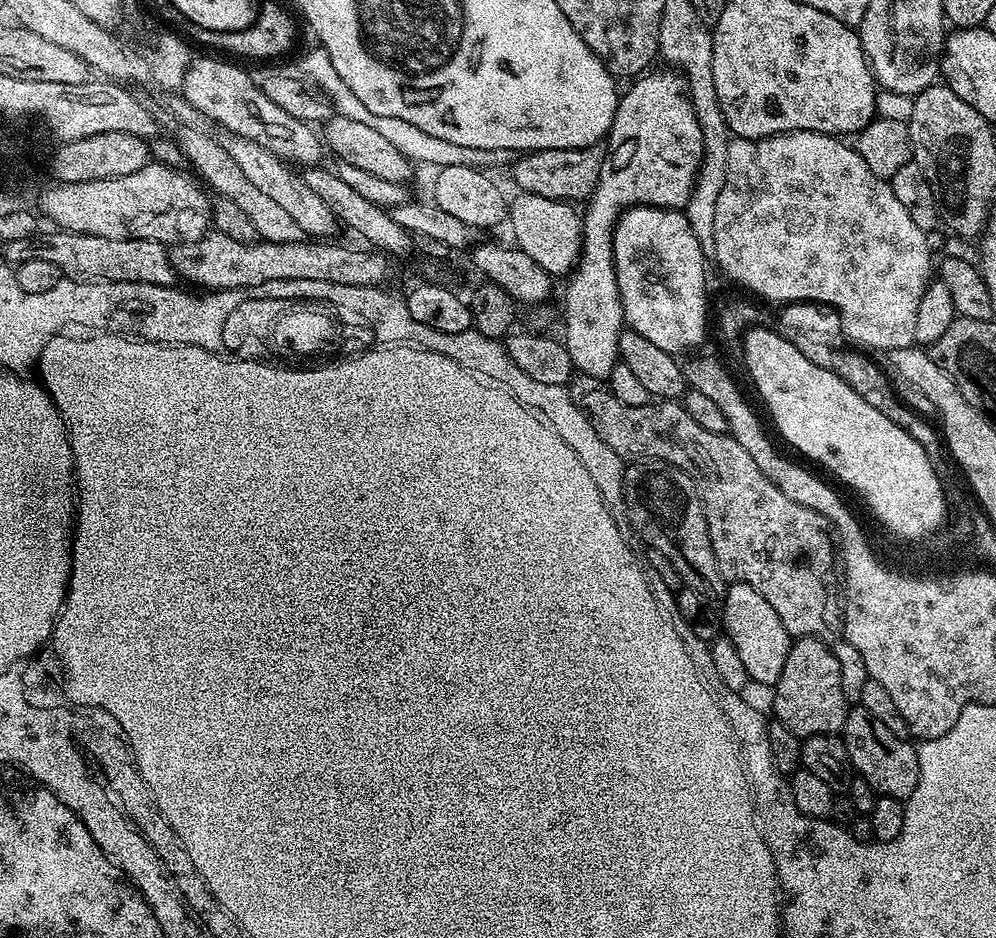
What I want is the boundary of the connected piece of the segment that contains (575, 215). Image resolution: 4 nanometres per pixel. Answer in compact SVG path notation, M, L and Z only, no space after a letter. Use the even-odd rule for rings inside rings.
M521 191L516 197L511 197L508 205L507 223L512 224L512 236L515 247L522 249L542 270L546 270L553 278L567 277L572 269L576 267L580 259L580 242L582 239L582 216L579 211L572 209L571 203L562 200L551 200L550 198L539 197L538 194Z

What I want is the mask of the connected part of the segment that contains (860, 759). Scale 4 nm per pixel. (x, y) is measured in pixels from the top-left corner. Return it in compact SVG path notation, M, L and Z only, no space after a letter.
M859 706L849 707L842 735L848 751L848 763L859 779L865 780L881 796L898 798L905 802L912 797L914 786L918 786L920 767L918 751L911 739L890 734L883 722L878 722L878 718L870 714L870 710Z

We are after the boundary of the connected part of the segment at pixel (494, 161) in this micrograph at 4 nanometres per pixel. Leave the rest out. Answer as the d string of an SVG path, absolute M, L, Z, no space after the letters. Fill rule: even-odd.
M314 46L300 62L299 71L325 96L332 104L333 111L342 117L355 119L358 122L365 123L366 126L373 127L379 135L384 135L389 143L400 149L402 154L406 154L409 160L418 163L434 165L434 168L441 168L446 165L464 165L471 168L477 168L480 171L494 172L496 168L511 169L521 157L521 153L514 150L497 149L481 150L477 147L457 146L446 139L434 138L426 134L425 131L418 130L416 126L411 126L410 122L402 122L398 118L387 118L381 115L375 115L366 109L361 101L346 86L342 78L338 78L338 72L330 62L326 50L319 46Z

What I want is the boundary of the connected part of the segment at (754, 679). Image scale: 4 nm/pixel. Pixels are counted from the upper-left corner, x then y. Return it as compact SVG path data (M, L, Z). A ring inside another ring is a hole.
M745 584L727 585L722 597L722 628L734 642L738 650L738 655L742 658L742 663L746 665L746 674L749 681L755 684L768 684L775 686L778 678L782 674L782 666L786 666L786 654L790 647L790 637L778 614L774 614L774 606L754 590L754 586Z

